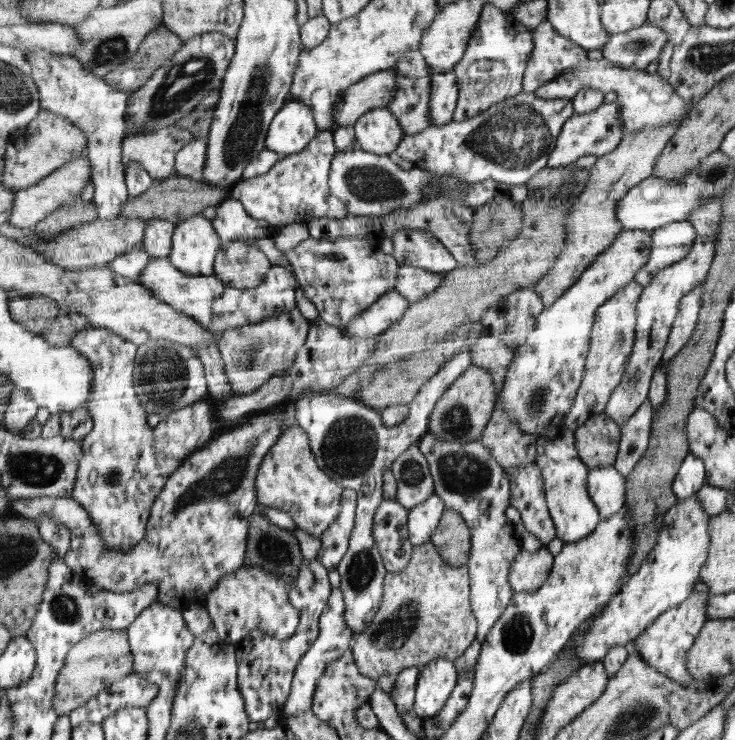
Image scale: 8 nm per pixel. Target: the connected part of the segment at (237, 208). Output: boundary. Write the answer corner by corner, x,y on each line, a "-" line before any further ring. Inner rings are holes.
227,198
217,205
216,216
211,221
219,237
227,243
244,232
244,226
250,217
238,199

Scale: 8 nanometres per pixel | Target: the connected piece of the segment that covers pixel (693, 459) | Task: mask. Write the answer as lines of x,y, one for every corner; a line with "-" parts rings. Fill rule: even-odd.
691,453
684,458
680,465
678,476
675,477
674,491
678,499
689,499
698,494
699,490
706,484
706,469
703,461

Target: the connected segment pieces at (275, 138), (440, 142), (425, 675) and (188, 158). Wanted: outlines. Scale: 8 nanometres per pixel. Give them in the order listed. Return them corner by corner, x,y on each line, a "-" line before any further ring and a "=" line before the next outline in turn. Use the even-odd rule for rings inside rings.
288,97
283,109
267,130
266,148
281,156
304,150
316,136
319,127
310,106
=
520,93
519,95
497,102
485,112
478,114
468,120
456,122
452,120
447,125
430,125
418,134
408,135
404,133
404,138
400,142
394,154
398,158
404,158
414,164
421,166
422,170
439,174
453,174
457,178
462,178
463,182
469,184
479,183
492,179
507,185
525,184
531,180
547,166
548,157
551,156
557,145
559,134
562,132
564,124
575,116
574,102
572,99
538,98
534,93
=
448,658
428,662
420,667
415,690
414,712
421,718
436,716
458,684
459,673
=
194,139
179,150
175,158
175,170
178,176
198,180
202,178
207,155
207,143
204,139

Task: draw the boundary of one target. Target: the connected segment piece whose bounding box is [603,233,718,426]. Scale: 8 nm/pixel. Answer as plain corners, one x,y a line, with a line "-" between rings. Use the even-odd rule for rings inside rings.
717,234
711,236
697,235
690,252
678,262
660,270
649,283
643,287
643,294
636,306
638,312
638,325
636,326
635,345
628,364
628,378
624,378
624,386
620,384
610,394
608,404
603,412
615,423
626,424
628,419
641,407
648,405
651,382
655,376
655,370
662,364
662,359
670,340
671,330
678,319
682,298
691,293
701,282
705,280
715,255
715,242

